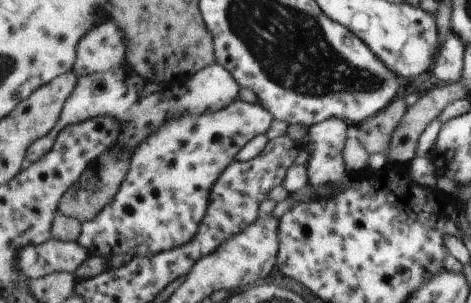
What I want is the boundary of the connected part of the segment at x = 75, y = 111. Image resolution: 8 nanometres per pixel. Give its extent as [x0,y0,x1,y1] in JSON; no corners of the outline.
[26,62,240,164]

